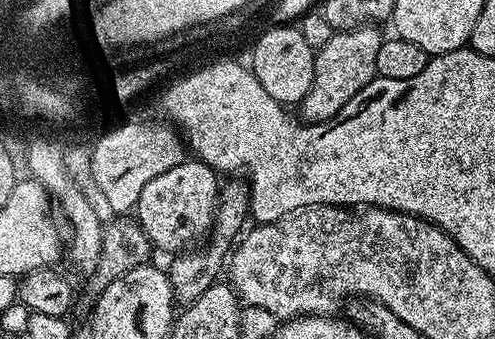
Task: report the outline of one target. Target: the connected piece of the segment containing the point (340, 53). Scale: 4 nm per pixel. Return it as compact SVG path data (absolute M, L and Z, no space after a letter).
M377 25L361 26L358 30L339 30L324 44L324 48L317 50L314 56L314 75L312 88L302 97L300 109L301 117L307 122L323 122L335 118L372 79L376 76L376 52L380 52L380 44L384 41Z

